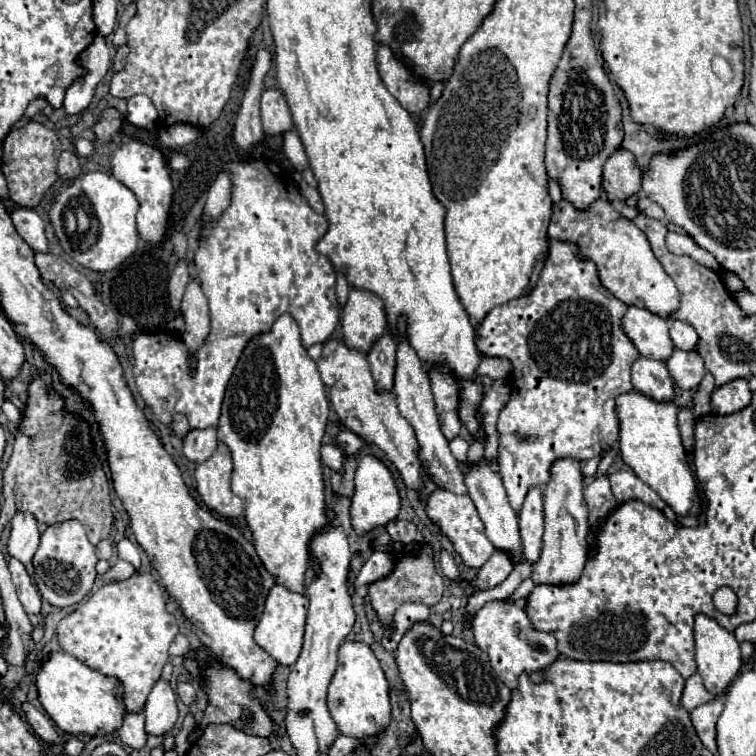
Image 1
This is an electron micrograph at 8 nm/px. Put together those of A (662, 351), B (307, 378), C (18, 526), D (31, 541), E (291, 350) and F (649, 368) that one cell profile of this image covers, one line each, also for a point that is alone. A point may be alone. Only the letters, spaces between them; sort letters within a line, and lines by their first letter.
A
B E
C D
F

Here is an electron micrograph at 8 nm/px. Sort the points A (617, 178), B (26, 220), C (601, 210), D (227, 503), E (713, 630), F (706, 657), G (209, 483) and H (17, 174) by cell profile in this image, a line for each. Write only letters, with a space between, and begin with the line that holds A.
A
B
C
D G
E F
H

